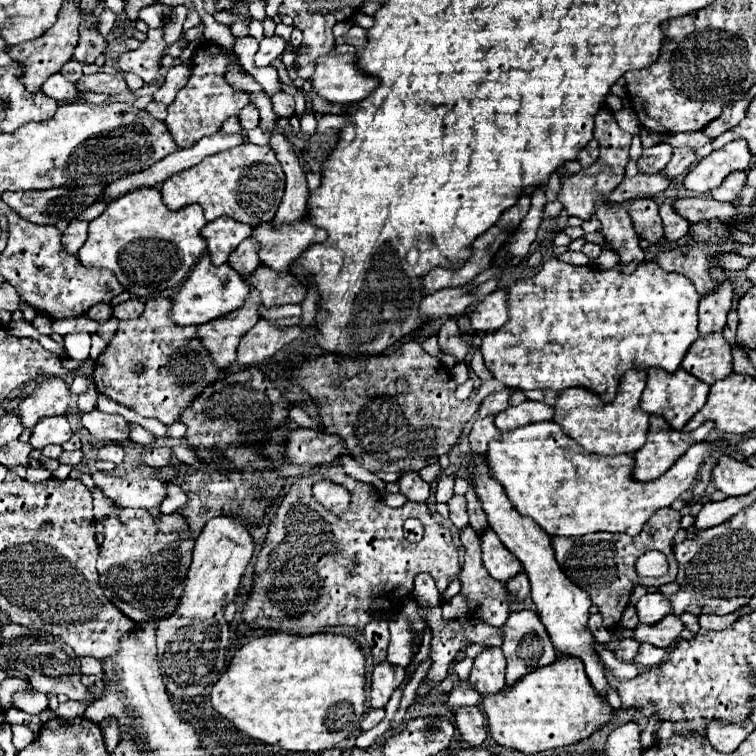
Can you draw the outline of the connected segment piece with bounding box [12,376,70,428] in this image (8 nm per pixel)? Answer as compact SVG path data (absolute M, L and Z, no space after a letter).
M50 376L36 386L36 390L26 396L12 412L20 418L24 428L34 428L38 420L46 416L66 414L70 404L68 384L60 376Z

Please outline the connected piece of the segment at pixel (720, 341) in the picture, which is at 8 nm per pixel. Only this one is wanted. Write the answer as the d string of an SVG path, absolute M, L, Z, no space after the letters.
M722 334L718 336L708 336L706 340L698 338L686 352L684 360L682 360L682 368L690 374L694 374L698 380L706 382L706 384L714 384L718 380L724 380L726 376L732 374L732 346L722 338Z

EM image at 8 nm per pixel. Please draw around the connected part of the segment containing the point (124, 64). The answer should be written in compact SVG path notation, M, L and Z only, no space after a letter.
M148 30L148 40L142 42L136 50L128 50L118 58L118 68L124 72L138 74L144 82L154 82L160 70L160 58L166 44L162 30Z

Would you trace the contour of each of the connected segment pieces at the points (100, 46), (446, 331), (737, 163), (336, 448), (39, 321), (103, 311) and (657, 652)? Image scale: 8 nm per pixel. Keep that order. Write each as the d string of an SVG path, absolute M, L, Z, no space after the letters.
M82 14L82 24L80 24L80 42L74 50L74 60L82 62L82 64L94 64L94 60L104 52L104 48L108 46L106 38L100 36L98 28L92 28L92 20L94 16L86 16Z
M446 320L442 324L442 328L438 332L438 344L440 344L440 350L454 356L456 362L468 362L466 354L468 354L470 346L466 342L462 342L456 320Z
M746 140L728 142L722 150L714 150L702 158L684 178L684 188L706 194L722 184L722 180L734 170L748 170L752 154L746 148Z
M306 428L290 432L286 444L286 458L294 464L330 464L348 454L350 452L340 436Z
M38 314L36 320L34 320L34 328L38 328L40 334L46 334L46 336L52 336L52 320L44 314Z
M98 304L94 308L90 308L90 312L86 312L88 316L92 316L92 320L96 322L106 322L108 318L112 318L112 306L110 304Z
M640 644L638 654L634 656L634 662L642 664L642 666L656 666L656 664L664 662L666 656L668 656L666 648L654 648L652 644Z

